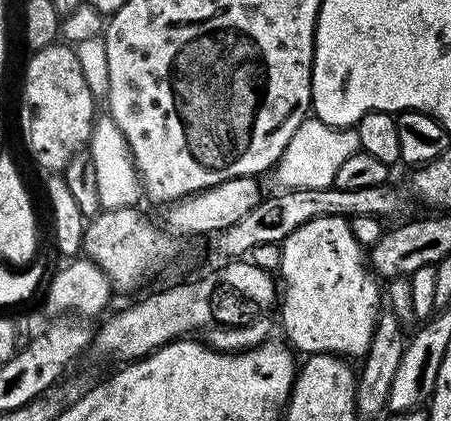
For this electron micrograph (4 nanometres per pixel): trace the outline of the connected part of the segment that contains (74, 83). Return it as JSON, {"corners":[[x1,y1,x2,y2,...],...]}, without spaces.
{"corners":[[67,43,47,45,30,54,27,70,23,73,23,97,31,108,31,118,23,141,31,157,47,171,62,171,73,155,90,142,97,116,97,99,85,83,85,71,81,71,81,59]]}

